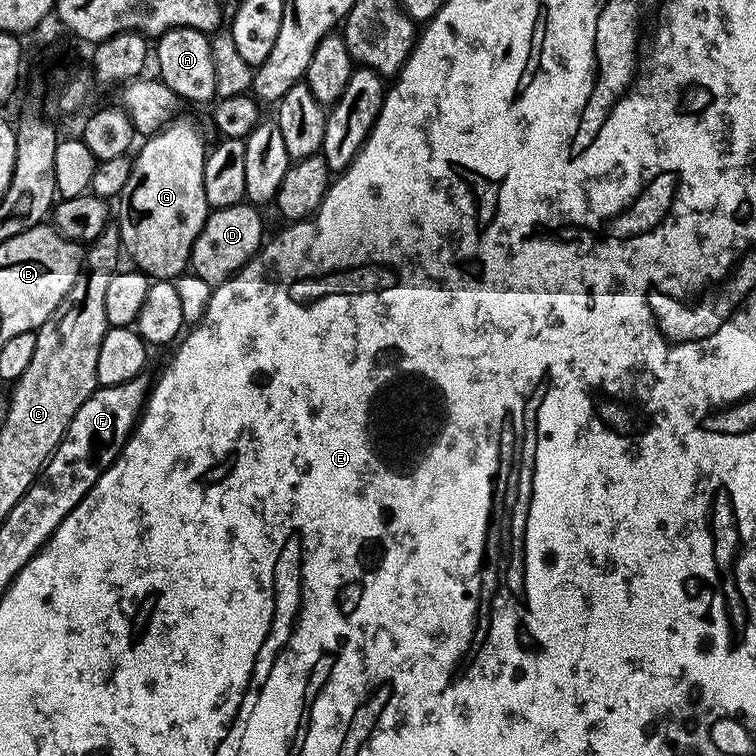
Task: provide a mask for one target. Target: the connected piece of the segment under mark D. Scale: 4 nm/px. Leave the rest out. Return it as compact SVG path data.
M248 202L209 211L192 247L191 274L202 278L203 282L211 286L224 284L230 277L235 276L262 247L265 236L264 220L260 217L260 212L259 207Z

